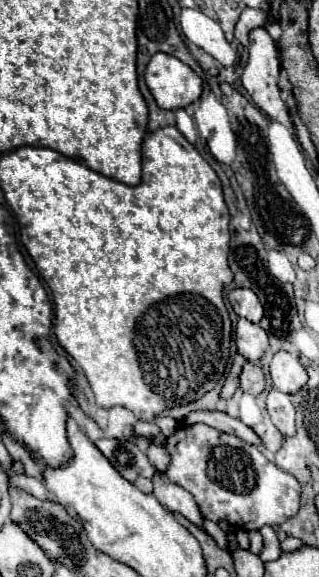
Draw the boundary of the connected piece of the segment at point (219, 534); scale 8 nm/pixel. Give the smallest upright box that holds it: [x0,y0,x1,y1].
[204,520,230,550]

